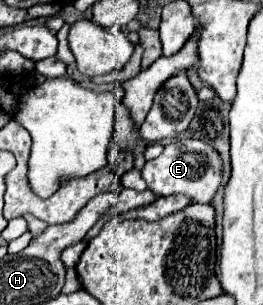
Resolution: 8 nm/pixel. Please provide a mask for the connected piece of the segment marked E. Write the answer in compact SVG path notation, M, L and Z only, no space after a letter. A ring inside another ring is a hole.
M178 140L164 146L162 154L154 160L148 160L142 168L142 178L158 196L168 194L186 194L194 202L210 204L220 182L222 182L222 160L220 154L202 140Z

